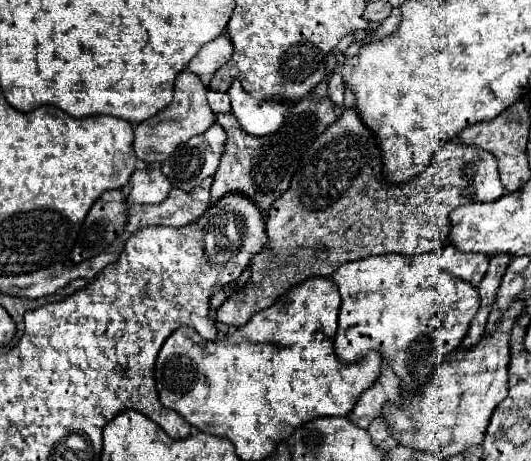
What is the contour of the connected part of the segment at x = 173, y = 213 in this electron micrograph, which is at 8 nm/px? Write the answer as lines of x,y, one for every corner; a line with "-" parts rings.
211,178
203,180
191,192
171,188
169,196
161,204
133,204
129,208
127,232
135,232
145,226
185,226
197,220
209,204

